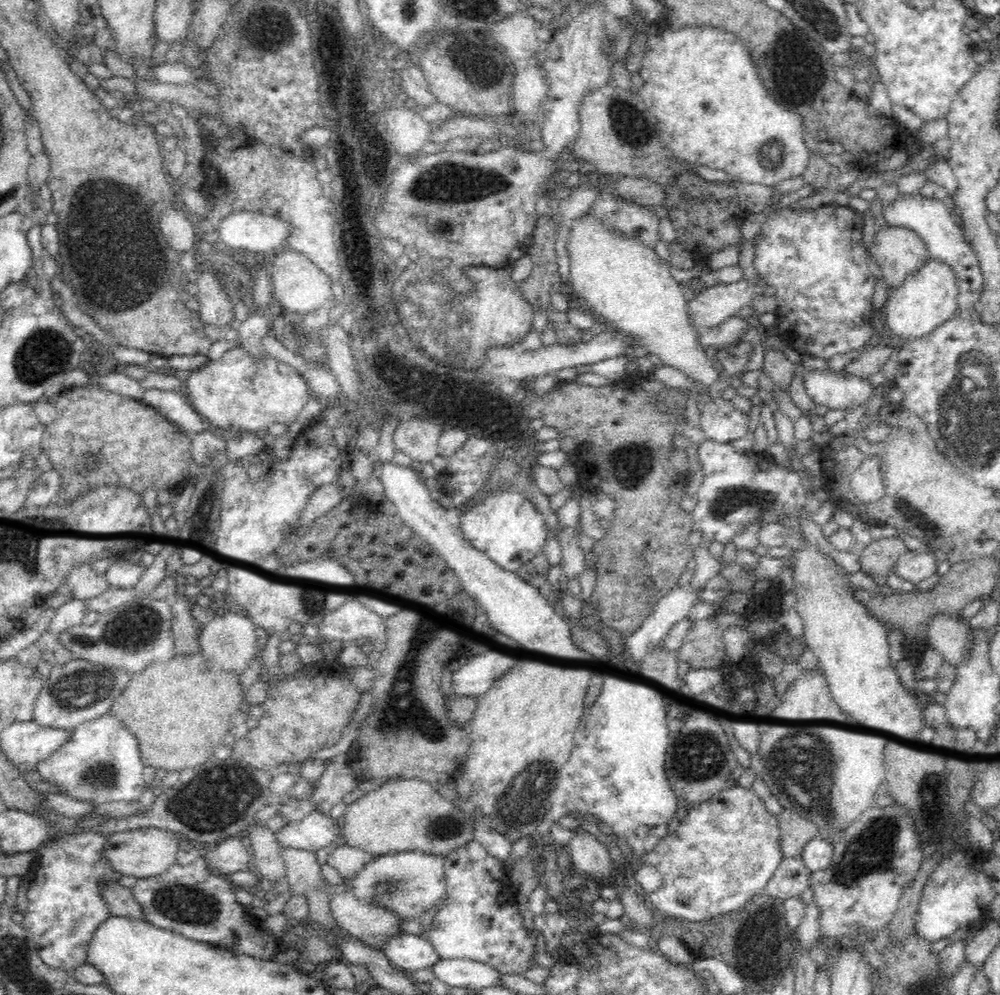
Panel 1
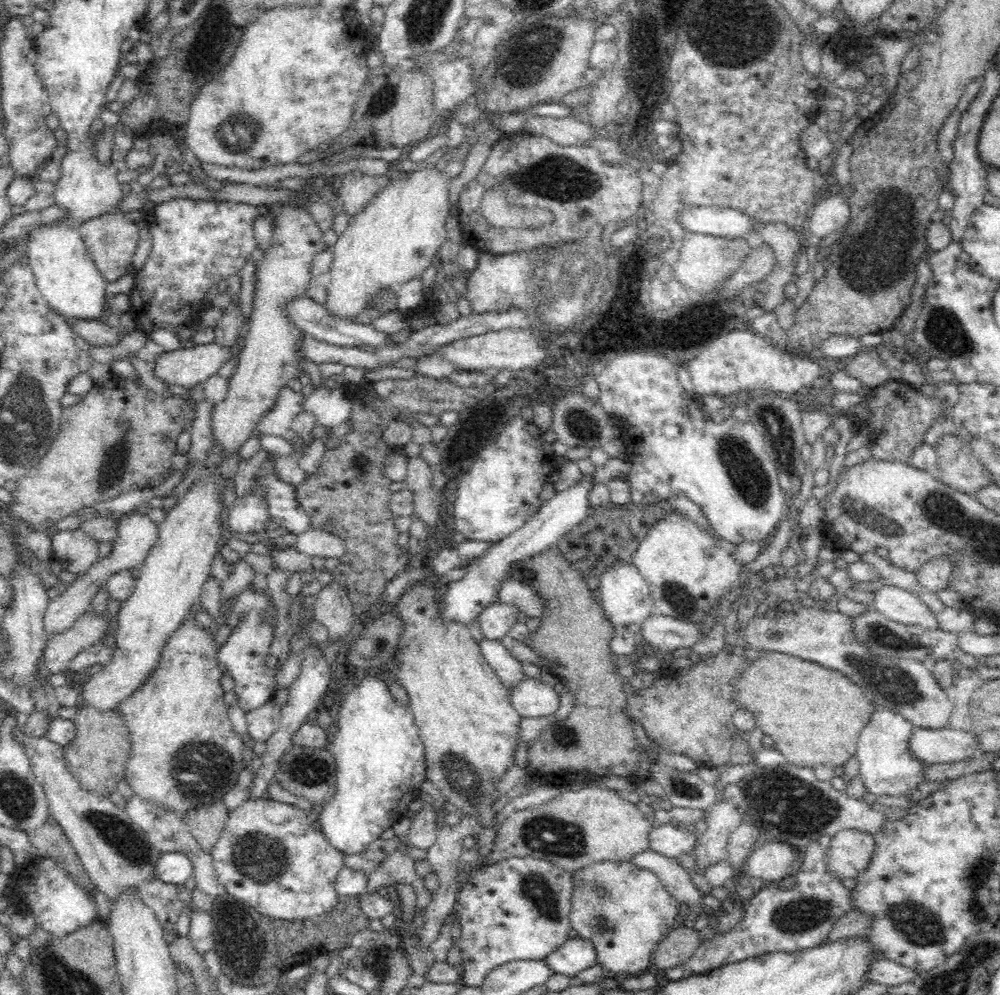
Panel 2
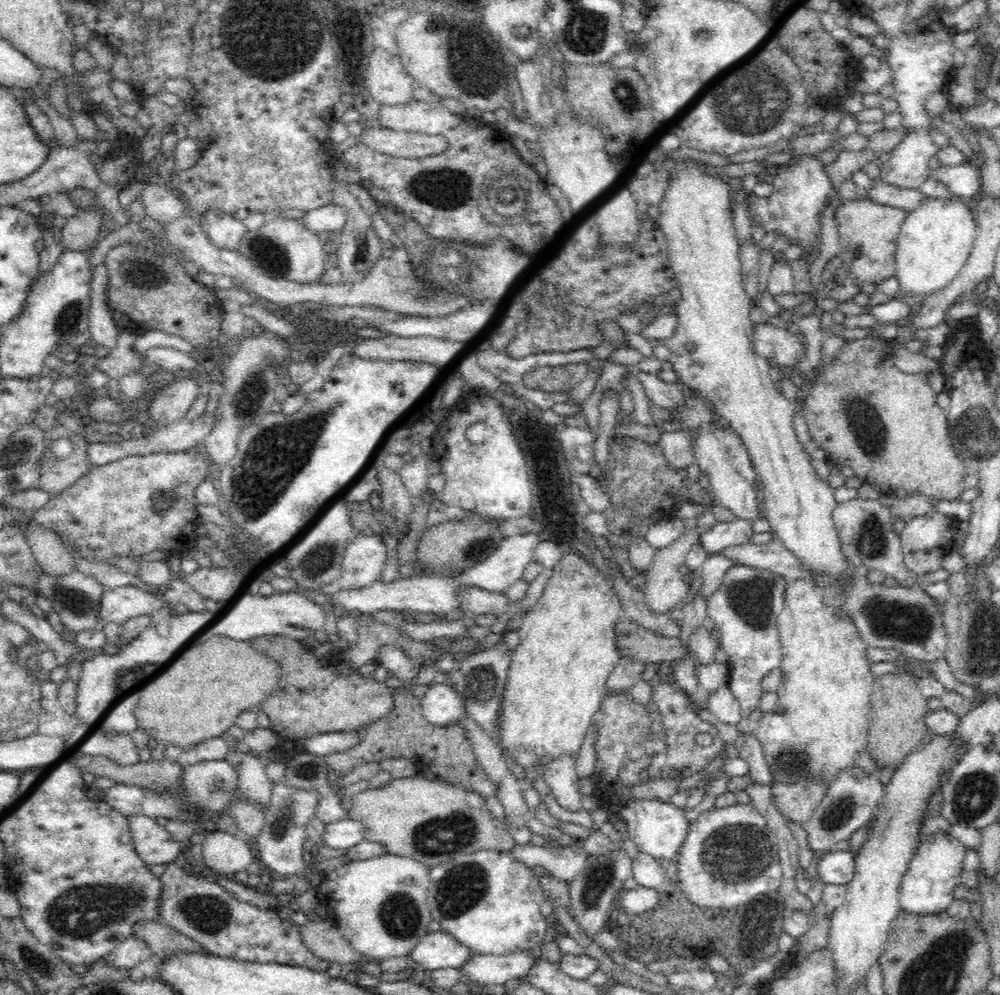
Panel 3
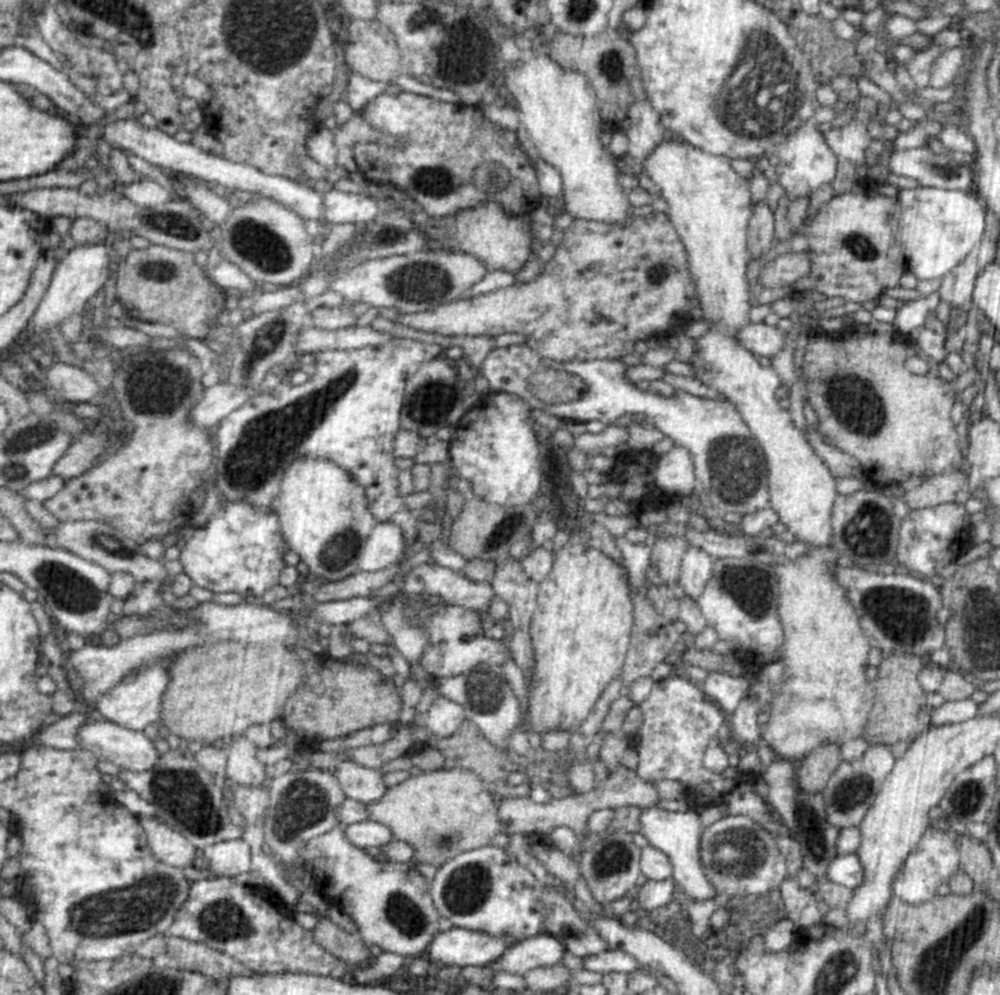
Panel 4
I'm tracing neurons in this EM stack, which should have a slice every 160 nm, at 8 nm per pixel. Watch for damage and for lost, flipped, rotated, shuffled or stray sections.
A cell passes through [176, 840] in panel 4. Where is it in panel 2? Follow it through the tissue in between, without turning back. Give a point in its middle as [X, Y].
[849, 853]

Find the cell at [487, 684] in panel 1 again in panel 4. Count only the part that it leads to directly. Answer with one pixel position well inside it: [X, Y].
[444, 717]

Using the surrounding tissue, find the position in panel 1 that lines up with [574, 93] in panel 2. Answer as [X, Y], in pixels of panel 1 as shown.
[424, 96]

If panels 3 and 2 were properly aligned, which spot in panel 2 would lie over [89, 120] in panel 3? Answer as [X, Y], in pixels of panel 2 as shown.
[913, 117]

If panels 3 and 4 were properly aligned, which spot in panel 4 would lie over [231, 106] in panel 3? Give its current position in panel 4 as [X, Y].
[227, 102]

